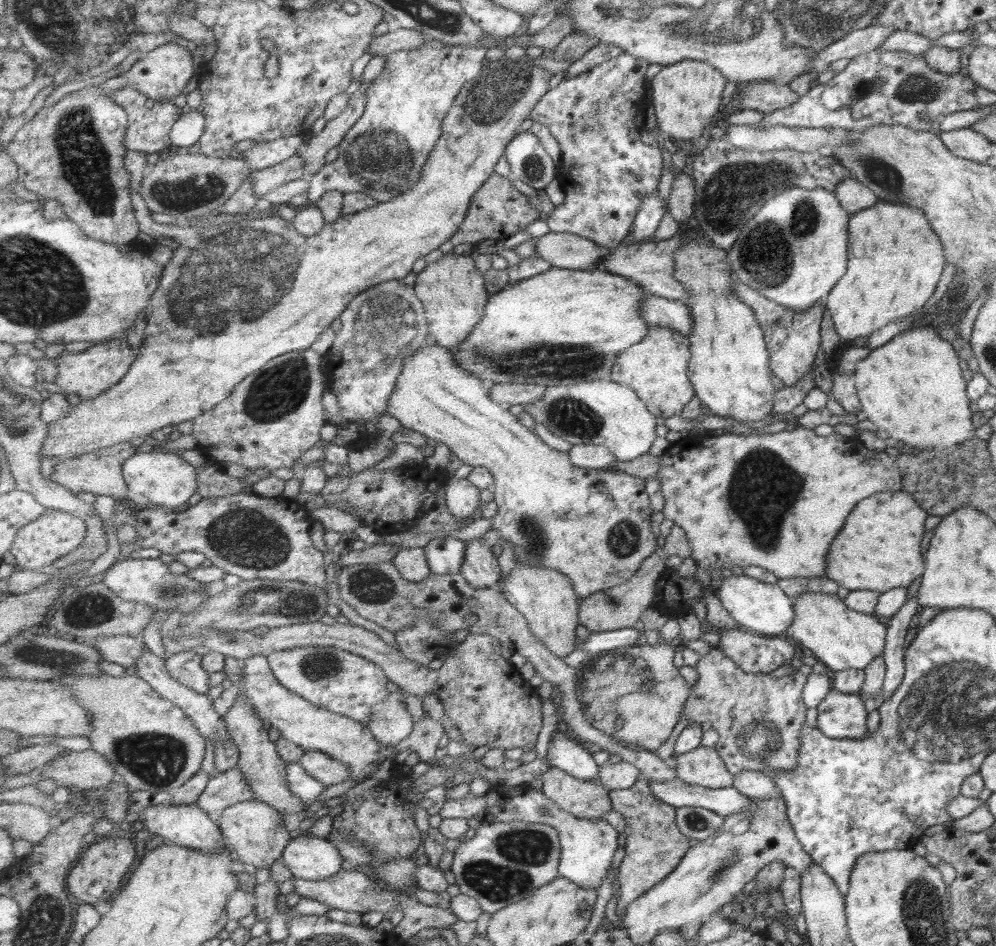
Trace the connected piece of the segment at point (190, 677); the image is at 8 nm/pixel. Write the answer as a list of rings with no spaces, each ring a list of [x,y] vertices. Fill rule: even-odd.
[[[179,652],[166,660],[166,666],[171,672],[171,677],[174,677],[179,683],[199,694],[207,694],[210,689],[209,676],[211,673],[203,667],[202,658],[197,652]]]

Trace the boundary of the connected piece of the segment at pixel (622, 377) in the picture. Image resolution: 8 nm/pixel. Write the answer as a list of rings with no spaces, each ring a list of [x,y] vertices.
[[[655,327],[649,329],[648,335],[639,343],[630,346],[619,356],[617,363],[614,364],[614,370],[609,380],[626,384],[638,392],[642,401],[647,405],[657,417],[663,417],[665,420],[681,414],[681,410],[695,398],[695,387],[690,379],[690,360],[693,353],[690,349],[690,337],[685,336],[678,330],[667,327]]]

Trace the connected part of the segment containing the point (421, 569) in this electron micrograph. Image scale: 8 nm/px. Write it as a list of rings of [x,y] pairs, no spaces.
[[[403,547],[397,551],[393,563],[403,578],[411,582],[421,582],[432,573],[425,547]]]

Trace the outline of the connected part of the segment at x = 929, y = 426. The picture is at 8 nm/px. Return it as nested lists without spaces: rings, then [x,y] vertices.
[[[913,324],[893,336],[885,344],[871,349],[863,360],[855,363],[853,384],[867,420],[894,438],[900,446],[911,446],[914,450],[946,449],[965,442],[974,436],[969,400],[966,397],[966,382],[961,377],[958,356],[953,347],[943,340],[934,328]]]

